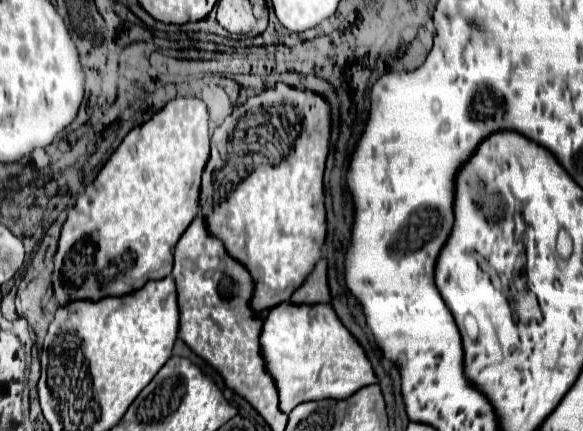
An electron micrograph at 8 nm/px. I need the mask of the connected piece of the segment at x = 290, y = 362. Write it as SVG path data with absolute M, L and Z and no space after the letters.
M285 302L281 308L273 308L263 324L261 348L267 368L277 380L279 408L285 414L301 402L319 398L345 400L357 390L379 382L365 350L343 326L331 304L291 306Z

